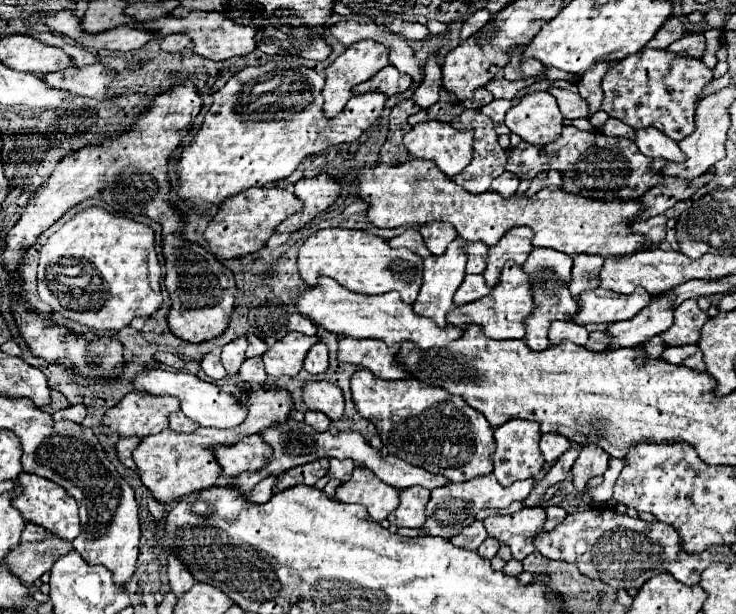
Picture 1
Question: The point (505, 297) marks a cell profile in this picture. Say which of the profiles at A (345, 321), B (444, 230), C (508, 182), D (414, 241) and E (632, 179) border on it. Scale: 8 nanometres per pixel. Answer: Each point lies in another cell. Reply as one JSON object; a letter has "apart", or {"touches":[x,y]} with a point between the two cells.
{"A":{"touches":[455,325]},"B":"apart","C":"apart","D":"apart","E":"apart"}

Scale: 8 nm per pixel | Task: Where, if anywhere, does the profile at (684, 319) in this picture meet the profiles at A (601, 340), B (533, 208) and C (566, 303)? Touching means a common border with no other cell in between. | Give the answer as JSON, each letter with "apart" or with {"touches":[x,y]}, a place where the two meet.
{"A":"apart","B":"apart","C":"apart"}

